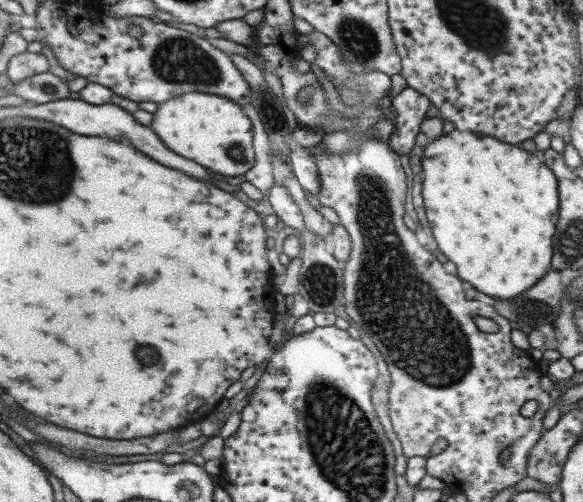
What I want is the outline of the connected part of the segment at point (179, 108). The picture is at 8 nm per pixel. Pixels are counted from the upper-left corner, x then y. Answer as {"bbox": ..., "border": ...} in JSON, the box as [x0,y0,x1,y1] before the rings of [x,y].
{"bbox":[152,94,255,176],"border":[[[182,94],[158,106],[158,112],[154,114],[154,120],[152,120],[152,128],[170,150],[174,150],[176,154],[182,154],[188,160],[196,160],[198,164],[210,168],[213,172],[226,176],[245,175],[255,163],[253,124],[240,110],[240,106],[229,98],[210,96],[210,94]]]}

